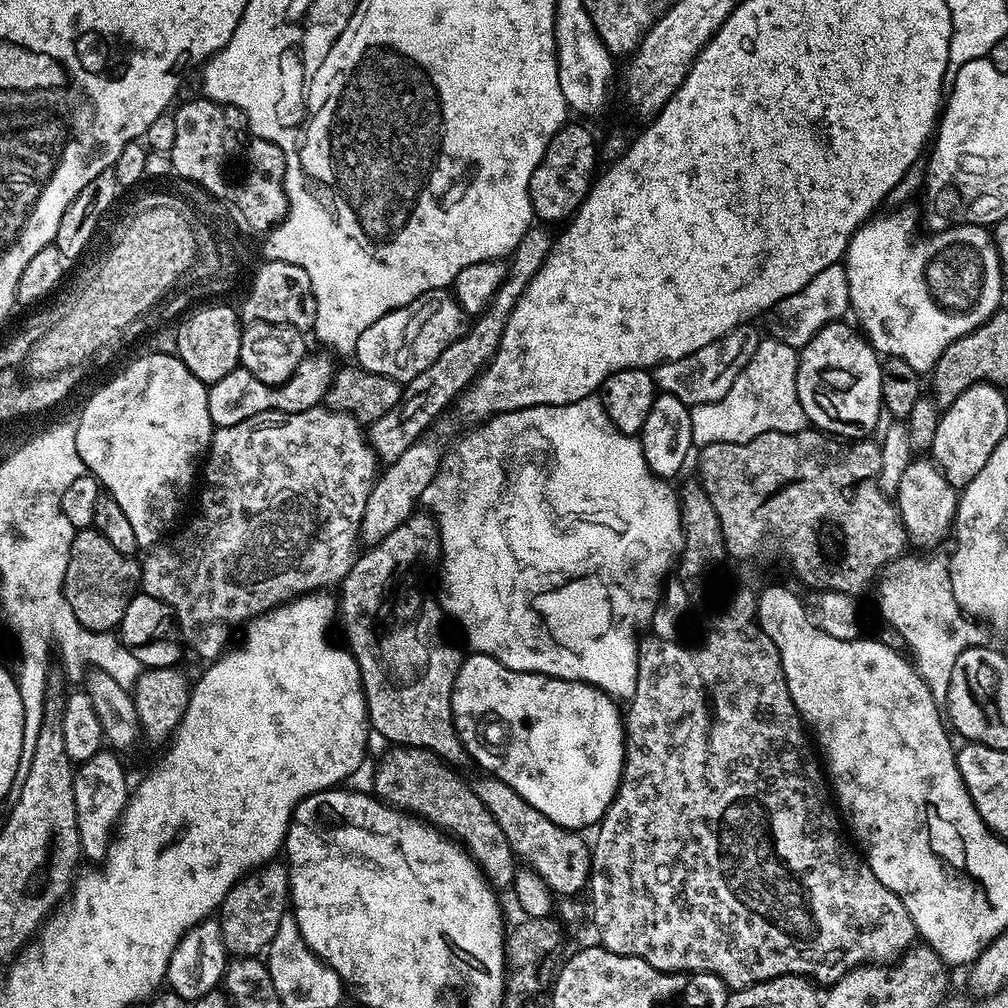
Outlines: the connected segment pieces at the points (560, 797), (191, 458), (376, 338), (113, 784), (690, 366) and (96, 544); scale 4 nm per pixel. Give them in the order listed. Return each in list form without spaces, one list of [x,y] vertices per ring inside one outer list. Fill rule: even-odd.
[[[468,654],[461,659],[458,678],[454,682],[452,691],[454,726],[469,757],[473,761],[477,760],[484,767],[483,771],[487,775],[506,782],[506,786],[510,786],[518,795],[526,798],[526,802],[530,802],[534,810],[546,814],[546,818],[550,818],[558,826],[573,830],[584,830],[587,824],[599,825],[605,810],[612,805],[612,799],[620,791],[620,775],[624,769],[624,718],[622,708],[616,704],[619,703],[613,697],[592,684],[583,684],[577,680],[555,680],[553,676],[543,676],[537,672],[515,672],[502,666],[502,662],[479,654]]]
[[[150,353],[133,359],[128,366],[109,384],[93,391],[82,410],[76,441],[85,469],[99,480],[101,489],[113,496],[118,506],[122,506],[140,548],[151,550],[173,531],[172,523],[183,510],[192,492],[192,483],[198,480],[196,456],[203,457],[207,453],[214,425],[208,409],[208,388],[181,362],[179,356]]]
[[[434,288],[404,308],[391,308],[378,318],[378,322],[366,326],[366,330],[362,330],[362,338],[358,338],[355,363],[367,372],[382,374],[391,380],[413,380],[434,362],[434,358],[438,358],[438,354],[442,354],[442,350],[446,350],[446,346],[464,335],[464,320],[466,314],[460,309],[455,295],[443,288]]]
[[[101,750],[94,758],[83,761],[75,769],[74,778],[74,810],[78,818],[78,834],[80,835],[80,850],[92,862],[103,861],[108,855],[108,846],[112,842],[114,829],[120,822],[120,816],[128,805],[130,784],[124,773],[124,764],[112,750]]]
[[[755,323],[739,324],[720,340],[710,342],[710,346],[702,346],[702,350],[694,350],[694,354],[686,354],[686,358],[674,358],[656,365],[654,379],[657,389],[666,394],[674,394],[684,404],[695,406],[718,402],[734,386],[734,378],[742,374],[746,362],[754,358],[754,350],[758,350],[762,332],[756,329]]]
[[[95,528],[79,529],[70,546],[70,562],[64,579],[64,597],[70,610],[74,610],[74,618],[78,618],[78,622],[92,632],[119,629],[122,614],[126,614],[126,606],[130,606],[130,598],[141,587],[141,567],[141,561],[136,556],[121,554]]]

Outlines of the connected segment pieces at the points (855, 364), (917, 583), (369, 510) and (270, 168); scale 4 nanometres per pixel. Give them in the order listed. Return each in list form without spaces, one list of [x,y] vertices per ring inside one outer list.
[[[846,323],[825,325],[799,349],[798,402],[802,402],[802,410],[819,431],[836,438],[868,438],[882,417],[882,360],[867,339]]]
[[[905,552],[887,565],[876,584],[884,622],[901,634],[916,671],[926,681],[938,704],[947,701],[949,680],[958,655],[968,648],[981,647],[987,641],[985,627],[964,613],[954,598],[949,562],[947,555],[926,559]]]
[[[428,439],[417,440],[414,446],[410,446],[410,450],[406,450],[406,454],[402,454],[402,458],[398,458],[398,462],[387,465],[379,473],[376,483],[372,485],[370,498],[366,502],[364,521],[360,523],[359,539],[363,543],[365,540],[365,545],[371,546],[386,538],[390,530],[394,530],[413,515],[415,508],[412,507],[421,503],[426,486],[430,486],[442,463],[442,448]]]
[[[199,98],[200,100],[188,100],[180,109],[177,107],[174,112],[174,126],[178,126],[178,131],[174,137],[174,146],[170,153],[172,161],[172,172],[175,175],[180,175],[184,180],[193,180],[196,184],[201,184],[210,195],[213,196],[213,201],[219,202],[221,205],[227,206],[231,211],[236,211],[236,220],[248,232],[261,232],[267,234],[272,231],[276,225],[284,221],[284,216],[288,213],[288,195],[284,189],[284,156],[277,152],[273,144],[269,144],[267,140],[257,140],[248,130],[248,119],[244,116],[242,110],[238,110],[229,104],[219,104],[207,98]]]

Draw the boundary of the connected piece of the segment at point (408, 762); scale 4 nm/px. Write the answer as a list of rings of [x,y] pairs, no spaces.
[[[392,746],[387,749],[381,760],[375,765],[374,792],[384,803],[400,809],[402,812],[411,812],[412,815],[426,820],[430,824],[436,825],[441,832],[455,838],[469,854],[476,859],[476,864],[484,871],[485,880],[489,881],[493,888],[497,890],[506,889],[513,883],[518,871],[518,861],[516,855],[512,853],[510,842],[506,834],[502,834],[502,826],[494,822],[494,814],[482,806],[482,798],[478,798],[475,787],[471,783],[467,784],[459,776],[455,767],[444,763],[440,757],[424,748],[405,748],[403,746]]]

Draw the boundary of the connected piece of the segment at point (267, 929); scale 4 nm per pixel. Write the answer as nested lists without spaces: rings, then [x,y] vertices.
[[[269,862],[263,868],[255,868],[230,889],[219,906],[218,919],[226,950],[236,958],[259,957],[267,949],[274,934],[278,934],[278,922],[282,922],[289,908],[287,867],[280,862]]]

